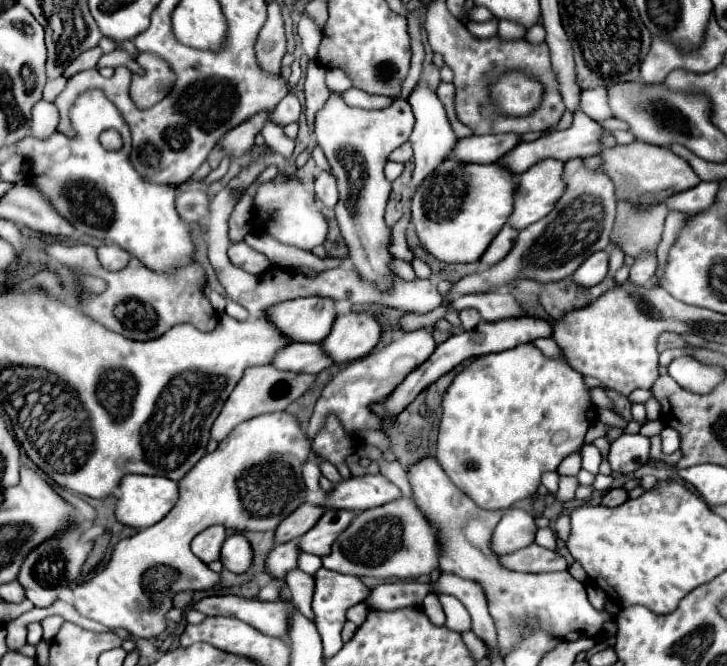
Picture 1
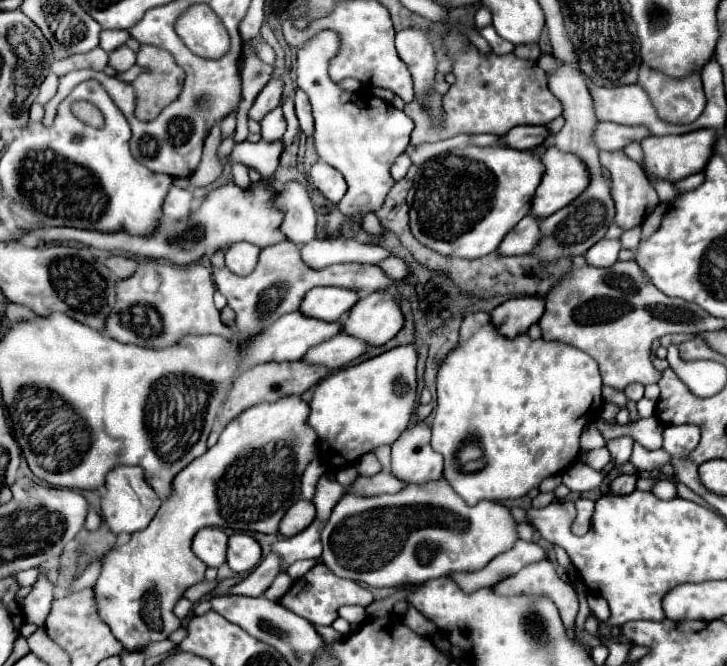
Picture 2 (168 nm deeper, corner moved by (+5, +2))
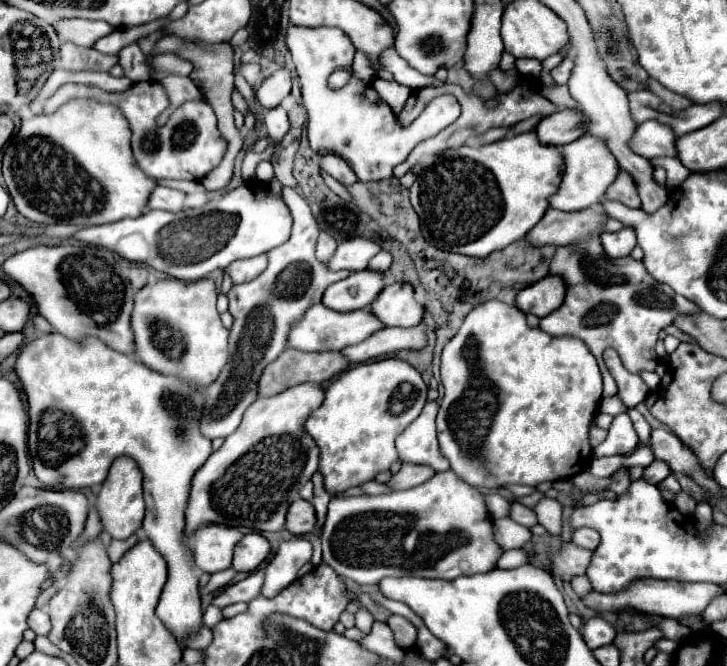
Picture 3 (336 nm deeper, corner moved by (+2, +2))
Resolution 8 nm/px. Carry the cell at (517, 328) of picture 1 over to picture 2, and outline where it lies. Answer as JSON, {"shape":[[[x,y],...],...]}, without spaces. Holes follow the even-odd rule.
{"shape":[[[512,298],[492,312],[492,324],[496,326],[498,334],[506,338],[516,338],[532,324],[536,324],[542,318],[544,312],[544,300],[542,298]]]}

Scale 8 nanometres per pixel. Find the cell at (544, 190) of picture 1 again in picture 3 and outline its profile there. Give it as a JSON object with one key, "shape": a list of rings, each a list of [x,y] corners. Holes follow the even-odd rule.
{"shape":[[[585,134],[577,140],[565,144],[561,150],[565,156],[565,174],[563,174],[557,194],[551,196],[551,208],[563,210],[563,212],[575,212],[575,210],[583,210],[593,204],[599,204],[605,196],[605,190],[617,178],[617,172],[619,172],[617,160],[609,150],[607,140]]]}

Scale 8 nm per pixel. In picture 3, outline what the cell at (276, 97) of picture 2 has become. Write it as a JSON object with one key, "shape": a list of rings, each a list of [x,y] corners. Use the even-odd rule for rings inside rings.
{"shape":[[[279,68],[275,74],[271,74],[259,88],[257,88],[257,100],[259,104],[269,110],[281,104],[281,100],[291,92],[291,74],[287,68]]]}

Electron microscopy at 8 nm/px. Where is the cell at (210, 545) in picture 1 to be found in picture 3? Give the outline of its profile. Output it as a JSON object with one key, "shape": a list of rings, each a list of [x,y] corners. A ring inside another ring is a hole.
{"shape":[[[223,524],[201,526],[189,540],[195,554],[195,566],[207,574],[231,568],[233,548],[241,538],[243,532],[239,528]]]}

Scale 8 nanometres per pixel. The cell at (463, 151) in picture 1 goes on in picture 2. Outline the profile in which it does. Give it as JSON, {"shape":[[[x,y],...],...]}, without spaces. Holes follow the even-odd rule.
{"shape":[[[516,126],[508,134],[504,134],[500,142],[514,150],[532,150],[540,146],[548,136],[550,132],[544,126]]]}

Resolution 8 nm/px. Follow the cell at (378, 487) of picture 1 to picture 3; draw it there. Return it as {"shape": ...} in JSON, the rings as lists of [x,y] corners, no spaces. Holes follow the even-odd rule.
{"shape":[[[403,464],[397,474],[393,474],[389,486],[395,490],[409,490],[415,488],[429,478],[435,476],[435,470],[431,466],[421,466],[421,464]]]}

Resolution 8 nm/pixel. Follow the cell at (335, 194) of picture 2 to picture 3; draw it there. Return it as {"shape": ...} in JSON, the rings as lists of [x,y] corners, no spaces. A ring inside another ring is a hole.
{"shape":[[[325,154],[323,156],[323,168],[341,184],[353,184],[357,180],[355,172],[349,168],[349,164],[335,154]]]}

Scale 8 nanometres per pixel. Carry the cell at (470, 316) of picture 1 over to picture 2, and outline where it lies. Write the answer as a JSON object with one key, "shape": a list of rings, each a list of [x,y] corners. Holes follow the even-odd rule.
{"shape":[[[474,312],[474,314],[466,314],[464,320],[462,320],[462,326],[460,326],[460,342],[458,342],[458,348],[454,348],[444,364],[440,366],[437,375],[437,404],[436,404],[436,416],[434,416],[434,422],[432,422],[432,448],[436,452],[440,452],[444,456],[444,478],[446,482],[468,502],[468,504],[476,504],[480,500],[510,500],[510,498],[522,498],[526,496],[532,488],[538,488],[538,484],[542,482],[542,478],[546,476],[554,476],[562,470],[566,470],[570,464],[576,462],[576,456],[580,452],[580,446],[578,446],[578,438],[580,438],[580,432],[586,424],[590,424],[594,418],[600,416],[602,412],[602,406],[604,406],[604,400],[600,396],[600,388],[602,388],[602,378],[600,378],[600,372],[598,372],[598,366],[594,362],[594,358],[590,358],[588,354],[584,354],[582,350],[576,350],[574,346],[564,346],[564,344],[554,344],[554,342],[546,342],[546,340],[532,340],[528,338],[528,334],[520,334],[516,336],[514,340],[508,340],[504,336],[500,336],[492,322],[490,322],[490,314],[488,312]],[[468,442],[476,442],[482,452],[484,452],[484,460],[486,460],[486,466],[478,472],[462,472],[460,466],[458,466],[458,460],[456,460],[456,454],[458,450],[468,444]]]}

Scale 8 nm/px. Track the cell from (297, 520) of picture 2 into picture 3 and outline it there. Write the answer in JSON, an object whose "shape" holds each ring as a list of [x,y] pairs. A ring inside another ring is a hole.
{"shape":[[[299,498],[295,500],[289,510],[287,510],[287,524],[285,528],[295,534],[295,536],[303,536],[309,534],[315,528],[315,510],[311,506],[311,502]]]}

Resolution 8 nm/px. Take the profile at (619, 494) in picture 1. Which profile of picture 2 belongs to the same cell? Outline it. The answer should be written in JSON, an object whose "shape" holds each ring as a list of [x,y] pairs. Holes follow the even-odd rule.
{"shape":[[[634,474],[618,476],[616,480],[610,482],[610,492],[612,494],[630,494],[634,490],[634,484],[636,484],[636,476]]]}

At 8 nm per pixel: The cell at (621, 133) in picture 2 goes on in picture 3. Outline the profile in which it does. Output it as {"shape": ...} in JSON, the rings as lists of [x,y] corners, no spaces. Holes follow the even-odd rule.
{"shape":[[[647,120],[637,128],[631,148],[649,160],[659,156],[675,158],[677,156],[675,142],[677,142],[677,134],[673,132],[671,126],[665,126],[663,122],[657,120]]]}

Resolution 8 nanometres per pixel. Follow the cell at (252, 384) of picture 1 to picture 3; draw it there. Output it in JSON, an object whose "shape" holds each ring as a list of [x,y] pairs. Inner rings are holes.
{"shape":[[[287,348],[267,370],[259,382],[259,396],[273,396],[293,384],[321,384],[337,376],[349,366],[341,352],[301,352]]]}

